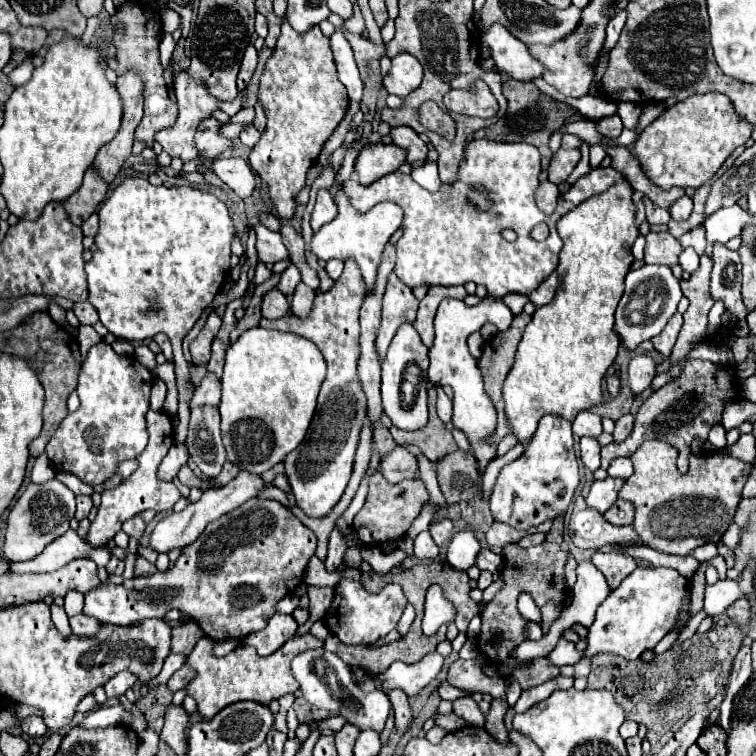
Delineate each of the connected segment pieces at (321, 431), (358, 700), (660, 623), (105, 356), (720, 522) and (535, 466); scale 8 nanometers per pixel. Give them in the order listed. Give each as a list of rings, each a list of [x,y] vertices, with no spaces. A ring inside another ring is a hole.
[[[348,258],[344,262],[344,272],[334,282],[334,286],[328,292],[316,290],[312,312],[308,316],[300,318],[290,312],[276,322],[268,322],[266,318],[260,320],[262,328],[292,332],[312,340],[328,362],[328,374],[322,384],[318,408],[308,428],[308,434],[304,442],[296,450],[292,450],[284,460],[286,476],[292,486],[292,494],[298,502],[298,508],[302,508],[312,518],[326,516],[344,494],[344,488],[352,474],[358,436],[366,420],[366,394],[362,390],[356,370],[360,358],[358,314],[364,296],[366,284],[360,278],[360,268],[352,258]]]
[[[324,648],[302,652],[292,660],[292,674],[300,682],[302,696],[312,704],[312,708],[326,710],[326,712],[340,712],[344,718],[348,718],[350,724],[358,726],[360,730],[366,730],[366,728],[372,728],[376,732],[384,730],[384,724],[390,716],[388,696],[382,690],[374,690],[368,694],[362,692],[352,682],[350,666],[344,664],[336,654],[326,652]]]
[[[636,568],[608,598],[598,606],[596,620],[590,626],[586,658],[598,652],[618,654],[636,660],[644,650],[652,650],[674,626],[682,598],[688,594],[688,580],[672,568]]]
[[[104,342],[90,348],[76,388],[80,408],[60,422],[44,450],[56,472],[70,472],[82,482],[96,486],[110,480],[120,462],[138,458],[148,442],[146,412],[152,382],[150,370],[140,366],[134,356],[120,356]]]
[[[644,442],[632,456],[634,474],[626,480],[624,490],[620,490],[620,498],[634,504],[632,526],[642,544],[664,554],[688,556],[698,546],[704,546],[708,542],[718,544],[722,540],[722,534],[734,522],[734,512],[738,508],[738,502],[742,500],[742,488],[752,472],[752,464],[736,460],[728,454],[716,456],[704,452],[702,458],[692,454],[690,472],[680,474],[676,468],[676,458],[678,450],[668,442]]]
[[[554,414],[544,416],[538,424],[536,434],[526,444],[524,454],[500,470],[490,496],[492,516],[516,530],[528,530],[548,518],[564,514],[578,488],[578,482],[578,460],[574,454],[570,422]]]

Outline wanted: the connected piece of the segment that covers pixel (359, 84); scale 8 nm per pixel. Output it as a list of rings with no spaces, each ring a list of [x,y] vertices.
[[[336,30],[330,36],[330,42],[332,42],[332,52],[334,52],[336,66],[338,66],[340,82],[346,86],[350,100],[360,102],[364,82],[360,80],[360,72],[358,72],[358,66],[356,66],[356,60],[354,60],[354,52],[352,52],[348,40],[344,38],[342,30]]]

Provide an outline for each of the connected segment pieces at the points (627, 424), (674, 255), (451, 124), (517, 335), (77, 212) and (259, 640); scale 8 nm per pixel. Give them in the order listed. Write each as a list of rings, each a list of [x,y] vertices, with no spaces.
[[[626,414],[626,416],[622,416],[618,422],[616,422],[616,430],[614,430],[614,442],[622,442],[622,440],[626,440],[628,436],[630,436],[630,432],[632,432],[632,426],[634,426],[634,416],[632,414]]]
[[[650,232],[646,236],[646,264],[678,264],[678,256],[682,252],[680,242],[670,232]]]
[[[424,102],[420,106],[420,124],[426,128],[426,130],[434,130],[438,132],[440,136],[444,136],[446,140],[453,141],[456,135],[456,124],[450,117],[448,112],[444,112],[436,102]]]
[[[524,312],[514,316],[510,330],[498,332],[482,348],[482,358],[478,364],[480,364],[480,370],[484,376],[486,394],[492,398],[498,417],[496,432],[492,438],[488,438],[490,444],[498,445],[504,436],[512,432],[512,426],[508,424],[506,414],[504,414],[502,382],[506,380],[506,376],[514,364],[514,354],[516,354],[518,342],[522,340],[522,334],[524,334],[524,328],[528,326],[528,322],[530,322],[530,316]]]
[[[90,168],[84,174],[84,182],[78,188],[78,192],[74,192],[68,200],[64,200],[64,210],[70,218],[70,222],[80,226],[90,214],[94,214],[98,210],[98,206],[104,202],[106,194],[108,194],[108,186]]]
[[[276,612],[276,614],[270,618],[268,626],[266,626],[264,630],[260,630],[260,632],[248,634],[248,636],[244,638],[244,644],[254,646],[260,656],[270,656],[270,654],[274,654],[284,642],[288,642],[290,638],[294,638],[296,628],[298,628],[298,624],[296,624],[296,620],[294,620],[292,616],[282,614],[282,612]]]

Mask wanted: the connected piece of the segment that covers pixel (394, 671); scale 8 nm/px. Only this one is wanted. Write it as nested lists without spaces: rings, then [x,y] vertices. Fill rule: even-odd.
[[[438,652],[426,654],[420,662],[416,664],[404,664],[404,662],[394,662],[384,674],[376,676],[374,682],[378,688],[384,692],[388,688],[402,688],[408,696],[418,694],[426,684],[430,684],[436,674],[442,670],[444,658]]]

